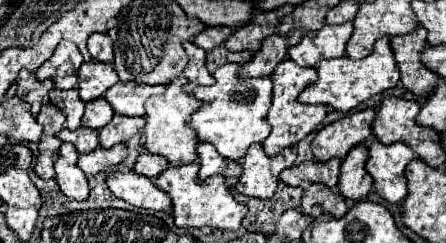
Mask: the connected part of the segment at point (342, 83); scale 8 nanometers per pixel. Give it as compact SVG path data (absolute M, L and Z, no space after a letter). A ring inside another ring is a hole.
M382 36L382 40L376 42L372 54L362 60L352 60L348 56L340 56L340 58L320 62L318 80L312 86L308 86L298 98L304 104L324 104L324 106L332 106L334 110L348 112L348 110L356 108L358 104L366 102L368 98L372 98L374 94L394 88L398 82L400 82L400 70L396 66L394 54L392 54L390 36Z

